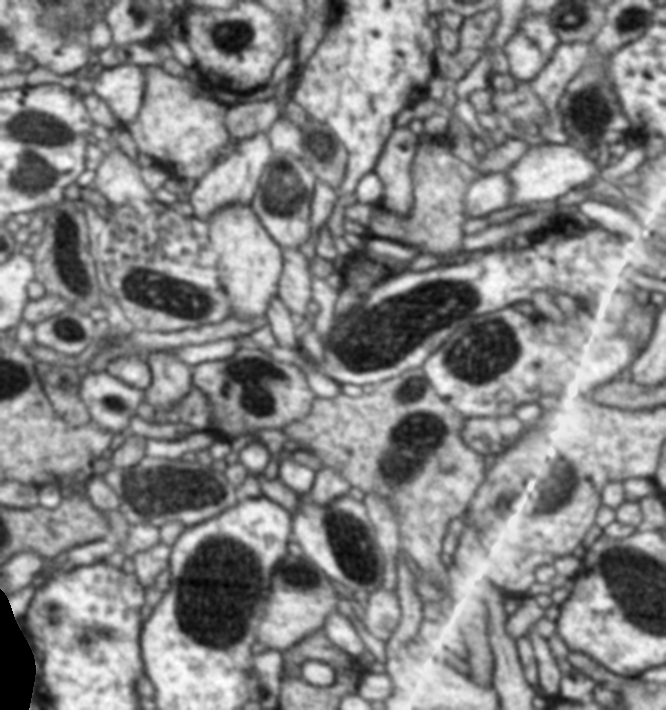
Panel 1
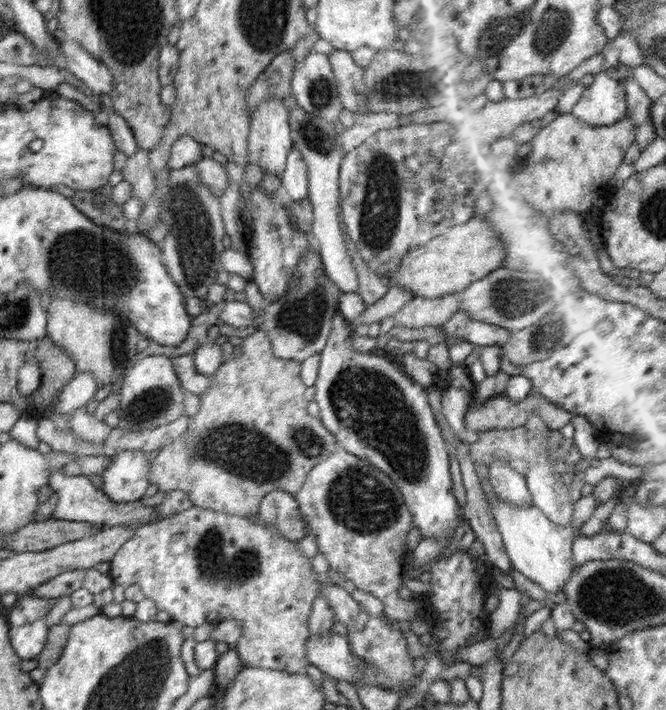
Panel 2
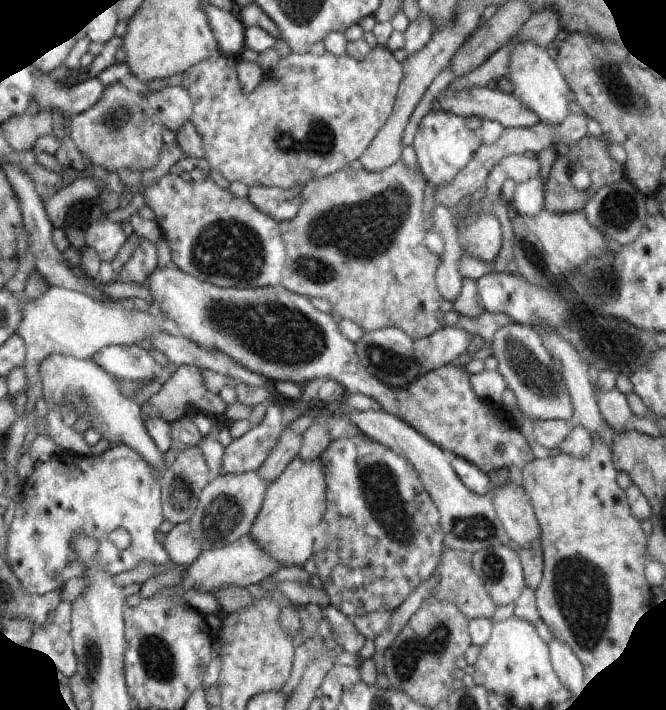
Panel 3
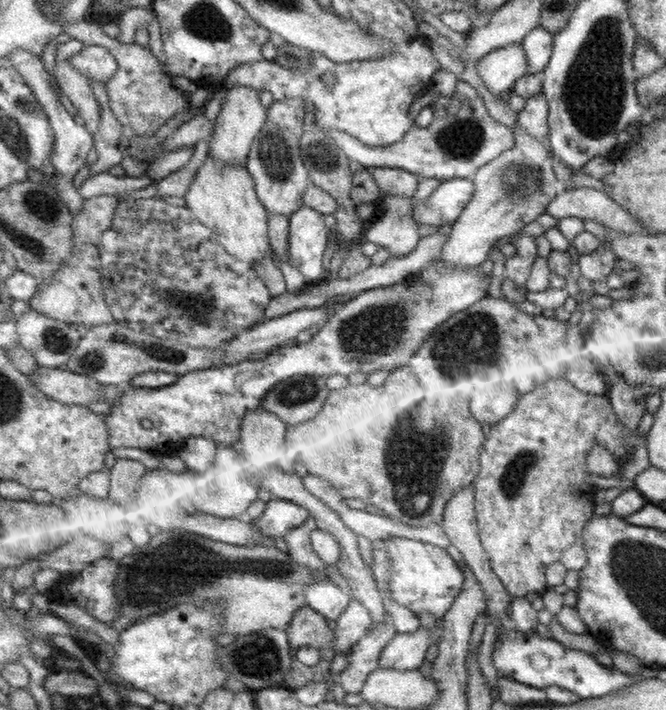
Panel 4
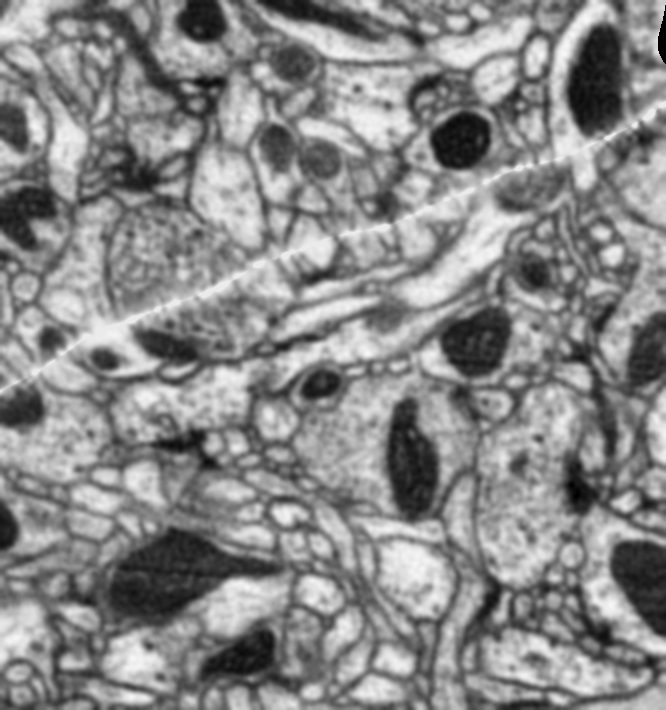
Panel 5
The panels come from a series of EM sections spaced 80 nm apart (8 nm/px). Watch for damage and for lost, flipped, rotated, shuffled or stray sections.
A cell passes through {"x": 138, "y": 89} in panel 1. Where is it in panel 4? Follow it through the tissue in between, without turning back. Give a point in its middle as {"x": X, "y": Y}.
{"x": 94, "y": 63}

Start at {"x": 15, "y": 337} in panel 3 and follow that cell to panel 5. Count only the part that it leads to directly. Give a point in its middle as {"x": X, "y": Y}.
{"x": 532, "y": 124}

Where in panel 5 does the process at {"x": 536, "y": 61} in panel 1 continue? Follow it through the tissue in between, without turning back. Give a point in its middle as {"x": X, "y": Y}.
{"x": 494, "y": 80}

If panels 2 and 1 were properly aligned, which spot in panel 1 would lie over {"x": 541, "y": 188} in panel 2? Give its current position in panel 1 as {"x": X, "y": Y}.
{"x": 192, "y": 146}

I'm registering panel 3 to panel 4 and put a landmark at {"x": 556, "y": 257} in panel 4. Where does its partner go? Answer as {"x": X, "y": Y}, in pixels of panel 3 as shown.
{"x": 105, "y": 247}

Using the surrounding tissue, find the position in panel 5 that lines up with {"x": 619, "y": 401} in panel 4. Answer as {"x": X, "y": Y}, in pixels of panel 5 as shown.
{"x": 618, "y": 401}

